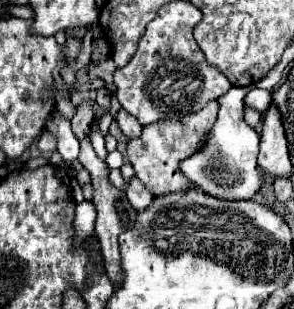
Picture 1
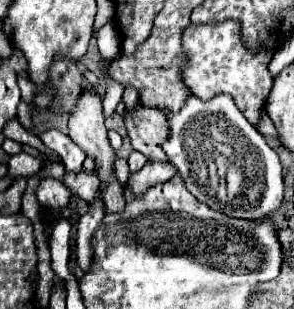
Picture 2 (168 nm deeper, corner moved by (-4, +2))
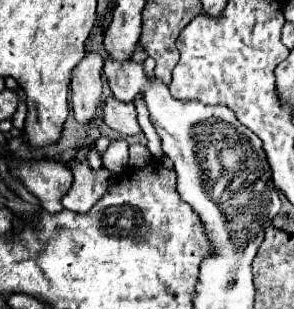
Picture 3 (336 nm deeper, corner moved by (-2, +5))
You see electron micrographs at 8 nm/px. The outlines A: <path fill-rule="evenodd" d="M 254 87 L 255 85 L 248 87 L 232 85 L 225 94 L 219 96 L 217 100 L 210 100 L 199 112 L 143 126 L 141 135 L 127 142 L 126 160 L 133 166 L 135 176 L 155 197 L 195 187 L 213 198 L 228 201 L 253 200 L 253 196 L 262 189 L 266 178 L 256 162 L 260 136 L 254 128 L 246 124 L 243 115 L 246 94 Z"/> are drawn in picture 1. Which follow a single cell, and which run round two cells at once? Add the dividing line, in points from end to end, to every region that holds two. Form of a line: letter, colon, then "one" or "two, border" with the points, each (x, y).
A: two, border (217, 100), (215, 120), (204, 140), (178, 164), (180, 171), (193, 186)

